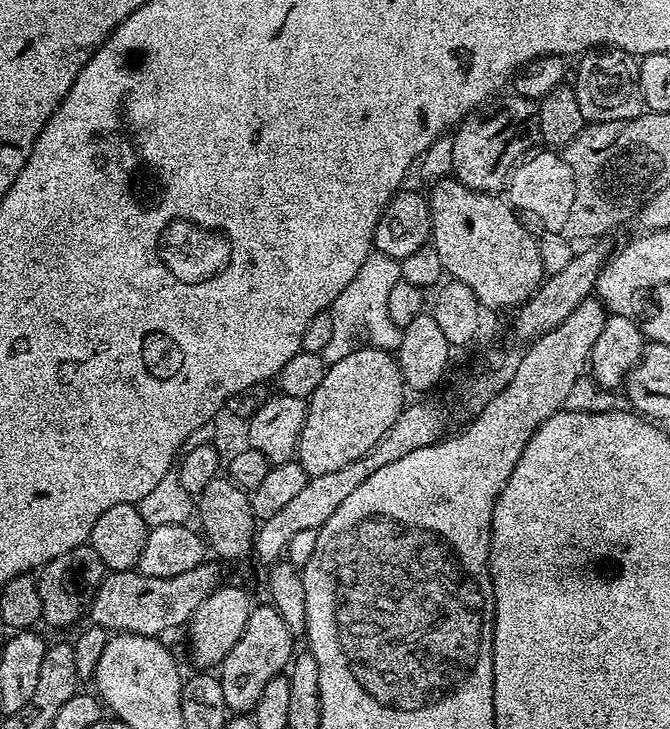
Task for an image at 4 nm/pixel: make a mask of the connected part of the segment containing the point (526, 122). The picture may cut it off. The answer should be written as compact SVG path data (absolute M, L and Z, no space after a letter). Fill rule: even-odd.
M497 95L487 104L481 104L476 111L465 116L451 133L454 146L452 176L475 192L499 193L507 185L512 169L533 147L528 135L537 131L537 105L526 96L504 95Z

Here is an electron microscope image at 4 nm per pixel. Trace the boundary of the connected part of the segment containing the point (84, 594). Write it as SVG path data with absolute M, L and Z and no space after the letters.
M88 544L66 550L66 554L58 554L58 558L45 564L36 576L38 598L42 598L41 621L52 628L66 628L78 623L80 615L89 611L94 594L105 575L102 558L98 558L98 554Z

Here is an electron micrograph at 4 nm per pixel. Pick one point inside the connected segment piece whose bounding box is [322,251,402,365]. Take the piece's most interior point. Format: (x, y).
(360, 311)

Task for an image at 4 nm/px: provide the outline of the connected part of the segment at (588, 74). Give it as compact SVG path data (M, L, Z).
M605 47L603 50L589 50L579 57L580 69L576 72L576 97L578 98L578 110L582 110L585 121L601 124L602 122L614 122L615 120L629 120L638 118L645 111L642 90L638 82L638 70L640 61L629 52L621 48Z

